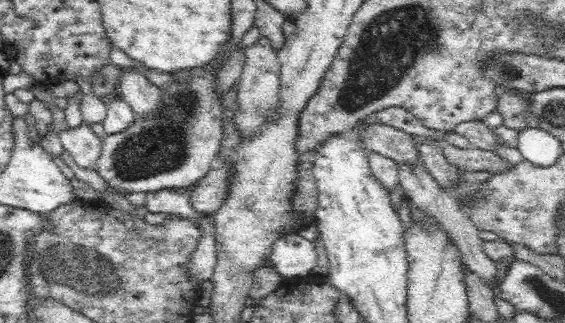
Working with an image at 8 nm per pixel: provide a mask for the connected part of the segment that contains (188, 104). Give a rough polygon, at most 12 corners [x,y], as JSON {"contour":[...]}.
{"contour":[[221,66],[174,71],[157,113],[103,138],[126,193],[184,190],[220,150]]}

